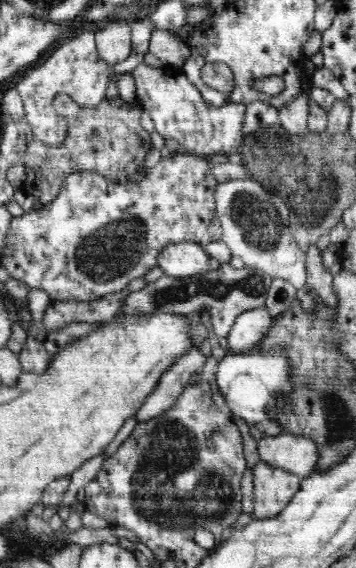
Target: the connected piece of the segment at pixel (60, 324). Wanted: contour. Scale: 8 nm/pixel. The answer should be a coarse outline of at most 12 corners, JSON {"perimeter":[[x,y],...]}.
{"perimeter":[[140,277],[97,300],[51,298],[46,330],[107,323],[127,296],[148,286]]}

